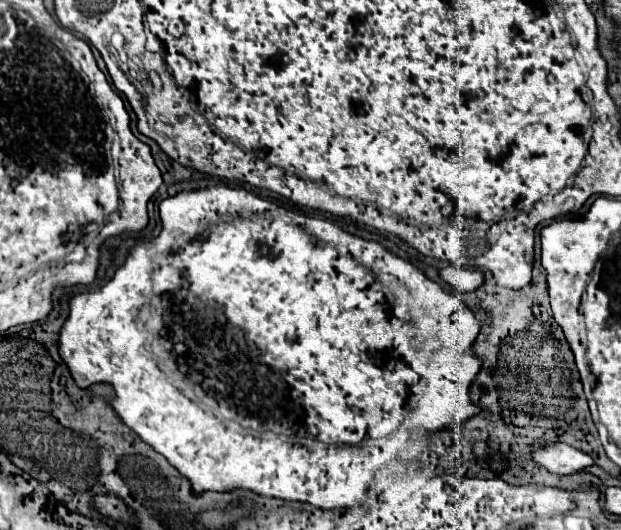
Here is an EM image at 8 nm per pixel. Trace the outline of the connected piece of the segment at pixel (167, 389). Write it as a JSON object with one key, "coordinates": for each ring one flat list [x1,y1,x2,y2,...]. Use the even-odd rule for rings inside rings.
{"coordinates":[[219,185,219,186,215,186,215,187,210,187,210,188,204,188,204,189,198,189,198,190,194,190,194,189,190,189,190,190,189,190,189,192,181,192,181,194,177,194,177,196,173,196,173,197,170,197,170,198,167,198,167,199,164,199,164,200,163,200,163,201,161,201,161,202,160,202,160,204,159,204,159,206,158,206,158,207,159,207,159,214,160,214,160,217,161,217,161,220,163,220,163,230,161,230,161,234,159,234,159,236,158,236,158,237,156,237,156,238,155,238,155,239,154,239,154,240,151,240,151,241,148,241,148,242,138,242,138,243,137,243,137,244,136,244,136,245,135,245,135,246,134,246,134,247,133,247,133,250,131,250,131,254,129,254,129,258,127,258,127,262,125,262,125,264,123,264,123,266,121,266,121,268,119,268,119,270,117,270,117,272,115,272,115,276,113,276,113,278,111,278,111,282,107,282,107,284,105,284,105,286,103,286,103,288,101,288,101,290,99,290,99,292,85,292,85,294,77,294,77,296,75,296,75,298,73,298,73,300,71,300,71,312,69,312,69,318,67,318,67,320,65,320,65,324,63,324,63,328,61,328,61,334,59,334,59,352,61,352,61,358,63,358,63,360,65,360,65,362,67,362,67,366,69,366,69,370,71,370,71,374,73,374,73,378,75,378,75,382,77,382,77,386,81,386,81,388,87,388,87,386,91,386,91,384,95,384,95,382,109,382,109,384,113,384,113,388,115,388,115,394,117,394,117,396,115,396,115,400,111,400,111,404,113,404,113,408,115,408,115,410,117,410,117,414,119,414,119,418,121,418,121,420,123,420,123,422,125,422,125,424,127,424,127,426,129,426,129,428,131,428,131,430,133,430,133,432,135,432,135,434,137,434,137,436,139,436,139,438,141,438,141,440,143,440,143,442,147,442,147,444,149,444,149,446,153,446,153,448,155,448,155,450,157,450,157,452,159,452,159,454,163,454,163,456,165,456,165,458,167,458,167,460,169,460,169,462,173,462,173,466,177,466,177,470,179,470,179,472,181,472,181,474,187,474,187,478,189,478,189,480,191,480,191,482,193,482,193,488,195,488,195,490,197,490,197,492,205,492,205,490,219,490,219,492,223,492,223,490,235,490,235,488,247,488,247,490,251,490,251,492,257,492,257,494,263,494,263,496,277,496,277,498,283,498,283,500,301,500,301,502,309,502,309,504,313,504,313,506,319,506,319,508,343,508,343,506,345,506,345,508,349,508,349,506,357,506,357,504,359,504,359,502,361,502,361,500,363,500,363,494,365,494,365,490,367,490,367,486,369,486,369,484,371,484,371,478,373,478,373,472,375,472,375,470,377,470,377,468,379,468,379,466,381,466,381,464,383,464,383,462,387,462,387,460,391,460,391,458,393,458,393,454,395,454,395,446,387,446,387,444,389,444,389,440,375,440,375,442,373,442,373,440,371,440,371,442,363,442,363,440,367,440,367,438,379,438,379,436,385,436,385,434,391,434,391,432,393,432,393,430,397,430,397,428,399,428,399,426,403,426,403,428,401,428,401,434,403,434,403,432,405,432,405,430,407,430,407,432,409,432,409,430,411,430,411,426,421,426,421,428,425,428,425,430,439,430,439,428,447,428,447,426,449,426,449,428,455,428,455,430,457,430,457,428,459,428,459,426,461,426,461,424,463,424,463,422,465,422,465,420,467,420,467,418,469,418,469,416,473,416,473,414,477,414,477,412,479,412,479,408,477,408,477,406,473,406,473,404,471,404,471,398,469,398,469,386,471,386,471,382,473,382,473,378,475,378,475,376,477,376,477,372,479,372,479,368,481,368,481,362,479,362,479,360,477,360,477,358,475,358,475,356,473,356,473,352,471,352,471,344,473,344,473,340,475,340,475,338,477,338,477,334,479,334,479,322,477,322,477,320,475,320,475,316,473,316,473,312,471,312,471,310,469,310,469,308,467,308,467,306,465,306,465,304,463,304,463,300,461,300,461,298,459,298,459,296,455,296,455,294,451,294,451,292,445,292,445,290,443,290,443,288,441,288,441,286,439,286,439,284,437,284,437,282,433,282,433,280,429,280,429,278,425,278,425,276,423,276,423,274,421,274,421,272,419,272,419,270,417,270,417,268,415,268,415,266,411,266,411,264,409,264,409,262,405,262,405,260,401,260,401,258,395,258,395,256,393,256,393,254,389,254,389,252,385,252,385,248,383,248,383,246,381,246,381,244,377,244,377,242,367,242,367,240,361,240,361,238,357,238,357,236,351,236,351,234,347,234,347,232,343,232,343,230,341,230,341,228,337,228,337,226,335,226,335,224,331,224,331,222,325,222,325,220,317,220,317,218,315,218,315,217,314,217,314,218,313,218,313,217,305,217,305,216,299,216,299,214,291,214,291,220,293,220,293,222,295,222,295,224,299,224,299,226,303,226,303,228,305,228,305,230,307,230,307,234,301,234,301,230,297,230,297,226,293,226,293,222,289,222,289,218,281,218,281,214,287,214,287,212,285,212,285,209,284,209,284,208,283,208,283,207,278,207,278,206,276,206,276,208,275,208,275,206,271,206,271,204,265,204,265,200,264,200,264,206,263,206,263,204,262,204,262,202,261,202,261,208,260,208,260,204,256,204,256,203,257,203,257,202,258,202,258,201,259,201,259,200,260,200,260,201,262,201,262,200,264,200,264,199,261,199,261,198,260,198,260,197,259,197,259,196,258,196,258,195,256,195,256,194,255,194,255,193,253,193,253,192,250,192,250,191,247,191,247,190,245,190,245,189,243,189,243,188,239,188,239,187,230,187,230,186,227,186,227,185],[273,210,277,210,277,212,279,212,279,214,277,214,277,218,265,218,265,216,273,216],[349,254,369,254,369,258,359,258,359,262,361,262,361,264,359,264,359,262,353,262,353,258,349,258],[401,286,405,286,405,290,409,290,409,294,413,294,413,304,411,304,411,300,409,300,409,302,407,302,407,298,405,298,405,296,407,296,407,292,405,292,405,290,403,290,403,288,401,288],[147,317,154,317,154,331,149,331,149,330,147,330,147,329,146,329,146,328,145,328,145,323,146,323,146,321,147,321],[225,318,226,318,226,321,227,321,227,322,228,322,228,323,229,323,229,324,230,324,230,323,232,323,232,326,234,326,234,325,236,325,236,324,237,324,237,325,238,325,238,326,239,326,239,327,240,327,240,328,241,328,241,332,233,332,233,330,231,330,231,328,225,328,225,326,227,326,227,324,225,324],[162,332,167,332,167,334,163,334,163,336,167,336,167,338,169,338,169,340,171,340,171,344,173,344,173,352,171,352,171,354,173,354,173,356,175,356,175,357,173,357,173,356,172,356,172,355,170,355,170,354,169,354,169,353,168,353,168,351,167,351,167,350,166,350,166,348,165,348,165,345,164,345,164,341,163,341,163,340,165,340,165,339,164,339,164,338,163,338,163,337,162,337,162,336,161,336,161,333,162,333],[289,406,293,406,293,424,289,424],[261,432,269,432,269,436,279,436,279,438,257,438,257,436,259,436,259,434,261,434],[289,434,297,434,297,436,299,436,299,438,303,438,303,436,315,436,315,438,319,438,319,440,321,440,321,442,323,442,323,444,327,444,327,446,325,446,325,450,323,450,323,452,319,452,319,454,317,454,317,452,313,452,313,450,307,450,307,448,305,448,305,446,301,446,301,444,297,444,297,442,291,442,291,440,289,440,289,438,285,438,285,436,289,436]]}

